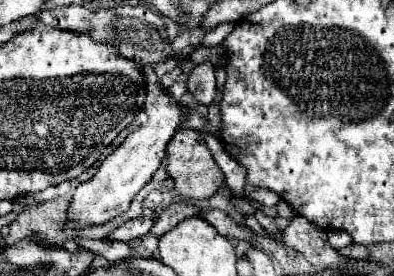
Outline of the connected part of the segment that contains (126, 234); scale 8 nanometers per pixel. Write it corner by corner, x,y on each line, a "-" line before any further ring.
146,210
144,216
134,218
134,220
128,220
128,222
122,224
118,230
114,230
106,240
108,240
108,242
114,242
114,240
120,240
120,242
136,240
136,238
140,238
140,236
146,236
148,230
152,228
152,224
154,224
152,212

